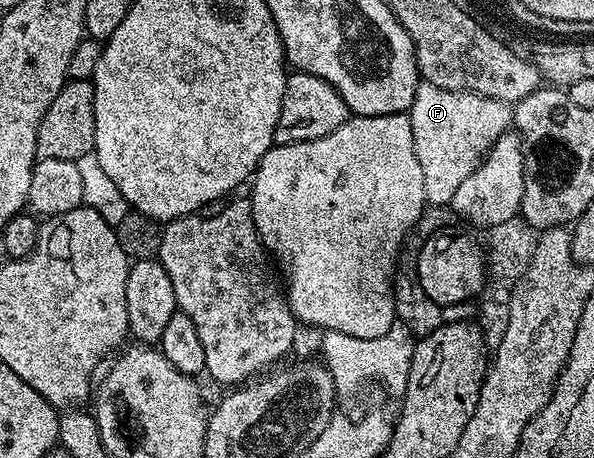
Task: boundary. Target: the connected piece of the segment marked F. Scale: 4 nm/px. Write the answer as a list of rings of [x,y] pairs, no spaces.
[[[421,83],[407,113],[414,134],[414,154],[422,165],[424,199],[432,206],[451,205],[454,190],[487,156],[492,143],[512,124],[512,108],[494,98],[473,92],[442,90],[433,84]]]

